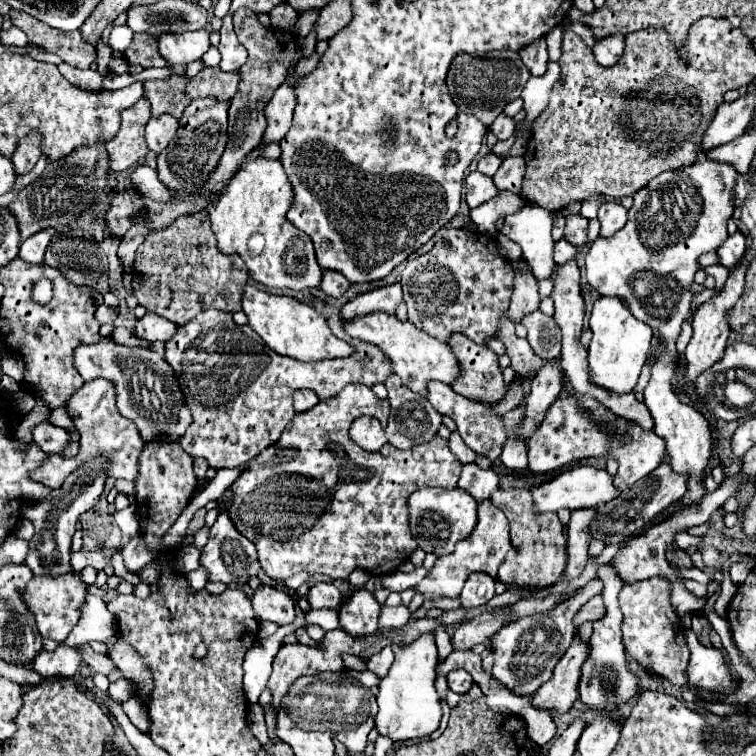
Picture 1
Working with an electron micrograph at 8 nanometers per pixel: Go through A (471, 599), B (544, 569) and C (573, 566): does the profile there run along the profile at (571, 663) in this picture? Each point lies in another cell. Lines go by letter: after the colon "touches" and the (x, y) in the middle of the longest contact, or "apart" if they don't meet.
A: apart
B: apart
C: apart

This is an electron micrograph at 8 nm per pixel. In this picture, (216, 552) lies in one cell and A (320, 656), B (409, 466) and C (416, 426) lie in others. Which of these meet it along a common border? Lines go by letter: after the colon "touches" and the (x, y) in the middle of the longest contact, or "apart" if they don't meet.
A: apart
B: touches (247, 538)
C: apart

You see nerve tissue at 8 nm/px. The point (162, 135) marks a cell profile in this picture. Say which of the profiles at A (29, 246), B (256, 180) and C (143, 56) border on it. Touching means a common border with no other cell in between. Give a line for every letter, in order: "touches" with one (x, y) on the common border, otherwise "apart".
A: apart
B: apart
C: apart

